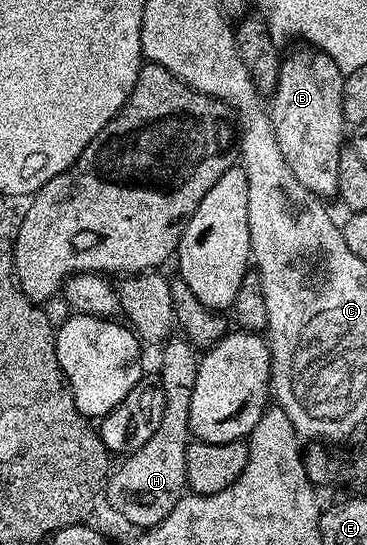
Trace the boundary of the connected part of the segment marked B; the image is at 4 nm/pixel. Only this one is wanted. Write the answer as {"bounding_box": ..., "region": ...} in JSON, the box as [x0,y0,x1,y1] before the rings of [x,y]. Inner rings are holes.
{"bounding_box":[270,44,346,200],"region":[[[307,44],[301,47],[301,50],[296,50],[293,54],[283,55],[277,86],[270,94],[272,127],[276,133],[278,148],[282,148],[282,160],[290,164],[290,172],[294,172],[294,176],[298,176],[298,181],[306,184],[310,192],[314,192],[319,198],[331,200],[337,197],[338,160],[346,142],[346,130],[344,134],[346,121],[342,112],[342,88],[345,75],[338,68],[338,64],[334,64],[334,60],[330,60],[330,56],[326,56],[321,50]]]}

